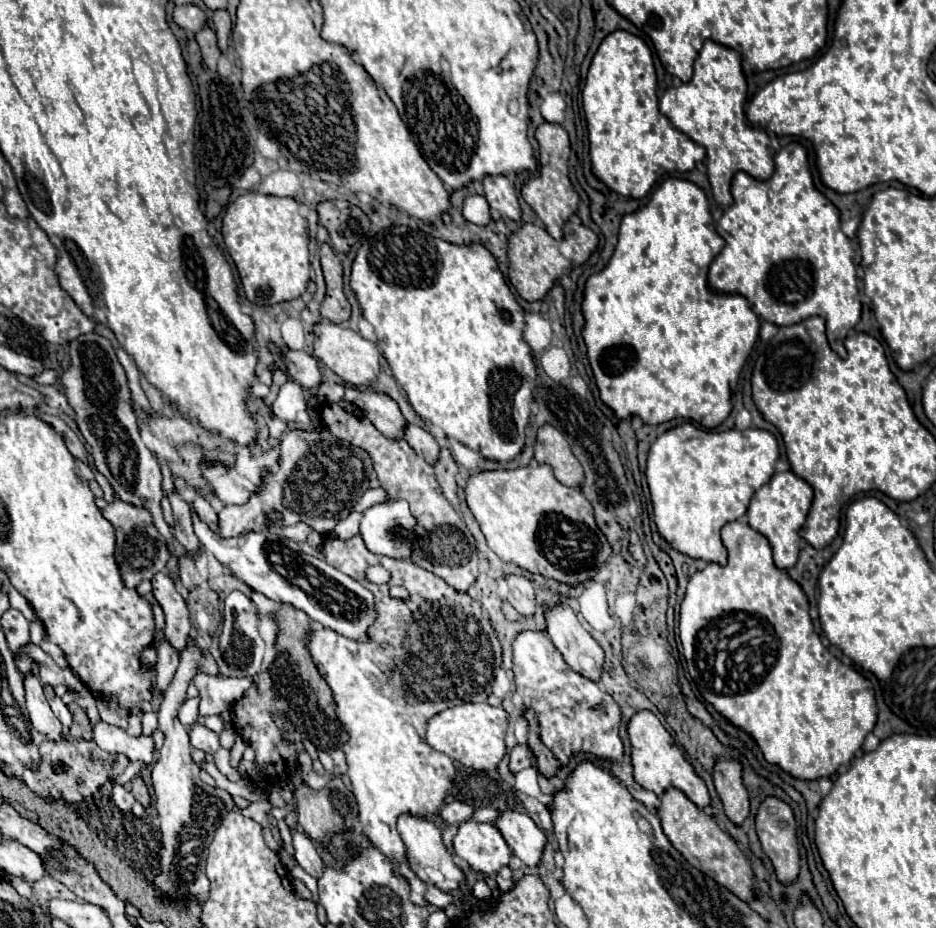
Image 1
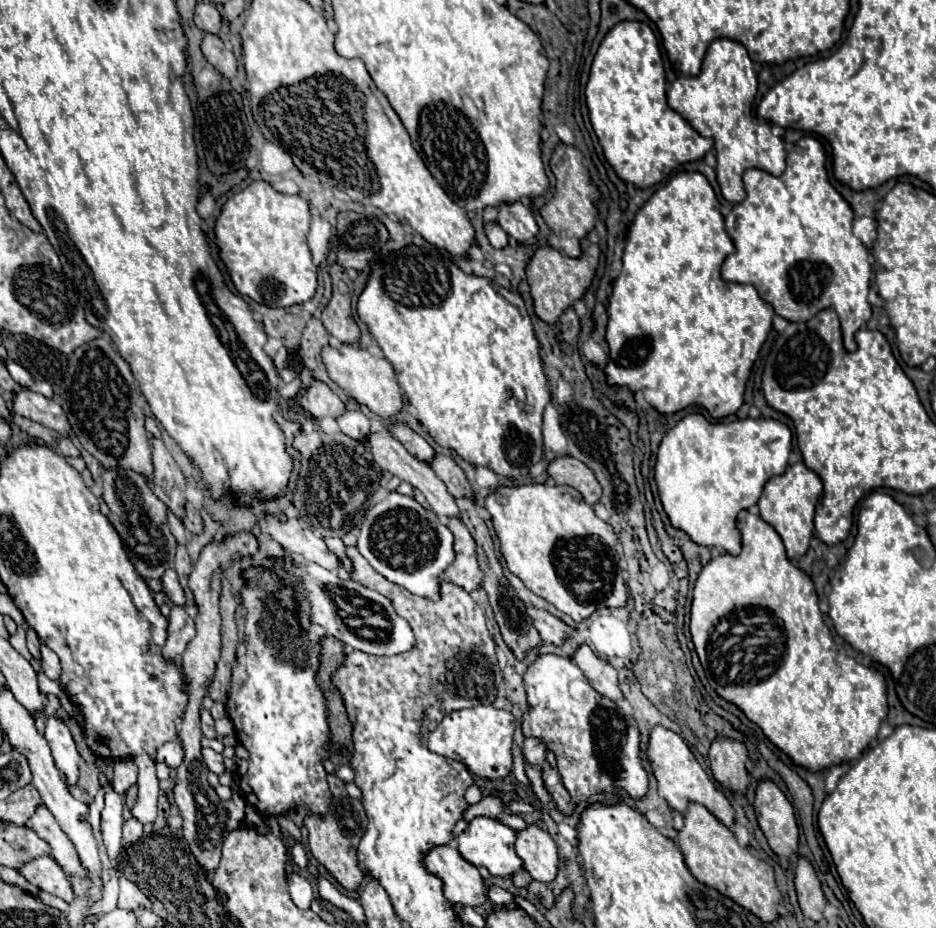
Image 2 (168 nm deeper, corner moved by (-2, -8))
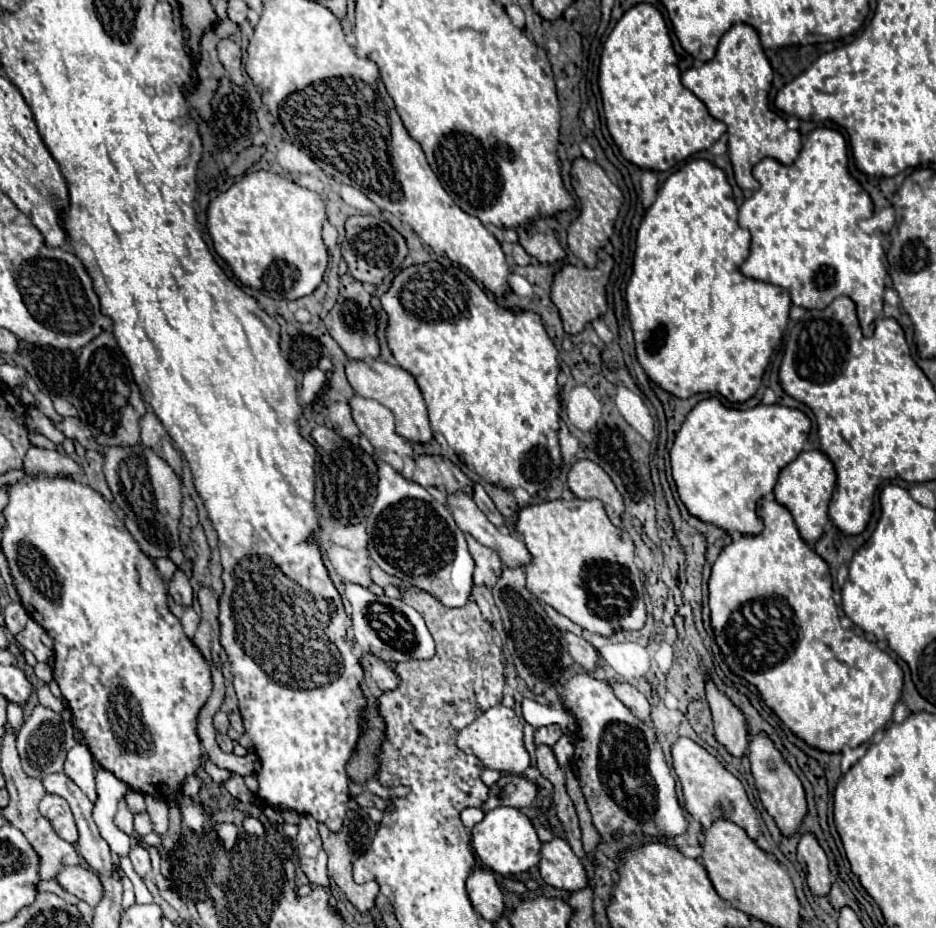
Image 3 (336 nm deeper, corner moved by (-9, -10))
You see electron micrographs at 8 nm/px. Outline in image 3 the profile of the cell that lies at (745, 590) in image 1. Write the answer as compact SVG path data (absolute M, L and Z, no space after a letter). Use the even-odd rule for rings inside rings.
M762 498L758 502L758 514L764 520L762 534L756 534L756 536L742 534L738 540L734 540L732 544L728 544L720 552L718 560L712 566L712 576L710 576L710 582L708 582L708 590L710 590L710 610L712 610L710 620L712 620L712 626L718 632L716 642L718 642L720 650L722 650L722 654L724 654L730 670L734 674L746 678L750 684L754 684L758 688L758 692L762 694L762 698L766 700L766 704L776 712L776 716L796 736L800 736L804 742L808 742L810 746L814 746L818 750L824 750L824 752L842 752L844 746L852 746L852 748L860 746L866 740L870 740L876 734L876 730L884 728L892 720L892 710L894 710L894 706L896 706L896 702L900 700L900 694L902 694L904 672L902 672L900 664L890 654L886 654L884 650L880 650L876 646L876 642L870 642L862 634L856 634L854 630L842 626L840 616L838 616L838 606L836 606L836 602L832 598L834 590L832 590L830 568L816 554L816 550L810 544L806 544L806 540L800 536L800 532L798 532L796 524L794 524L792 514L788 512L788 508L782 506L782 504L778 504L774 498Z

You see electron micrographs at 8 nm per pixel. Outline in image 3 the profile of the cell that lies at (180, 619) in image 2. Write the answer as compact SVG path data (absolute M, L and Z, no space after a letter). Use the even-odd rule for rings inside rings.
M176 568L172 580L168 582L168 592L172 594L172 598L174 598L178 604L186 604L186 606L192 604L192 586L190 586L190 580L188 580L188 576L184 574L184 570Z

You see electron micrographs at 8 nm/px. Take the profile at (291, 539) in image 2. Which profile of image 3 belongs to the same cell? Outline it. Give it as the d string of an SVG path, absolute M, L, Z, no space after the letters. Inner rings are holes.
M332 544L328 548L328 558L330 558L332 566L338 570L338 574L342 578L346 578L348 582L360 584L364 588L368 588L372 584L372 578L370 578L370 558L368 558L366 550L352 552L352 550L344 548L344 546Z

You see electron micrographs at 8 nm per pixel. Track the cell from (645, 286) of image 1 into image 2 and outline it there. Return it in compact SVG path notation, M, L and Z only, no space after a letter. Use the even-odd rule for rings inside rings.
M681 172L677 176L673 176L663 188L659 188L651 200L639 210L639 214L635 216L629 232L627 232L627 242L625 242L625 254L623 254L623 268L613 284L613 294L609 296L609 304L607 304L607 330L605 330L605 340L609 344L609 362L605 366L605 378L611 386L621 386L627 388L629 392L643 392L645 402L655 408L661 414L673 414L679 410L685 410L689 406L701 406L707 410L707 414L713 420L721 420L729 414L735 414L741 404L743 404L743 392L745 392L745 384L749 380L749 372L751 366L771 330L771 320L775 316L771 304L763 302L757 294L757 290L749 284L727 284L721 280L719 276L719 268L725 260L725 256L729 256L731 252L735 252L735 246L731 242L731 238L725 232L723 226L723 216L719 212L719 202L715 198L713 188L709 186L707 178L703 174L697 172Z

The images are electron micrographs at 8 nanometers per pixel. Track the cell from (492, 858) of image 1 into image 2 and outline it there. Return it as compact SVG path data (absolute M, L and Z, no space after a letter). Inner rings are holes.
M479 816L469 824L469 828L465 832L459 834L457 840L459 840L459 854L473 866L487 868L489 874L493 874L493 876L511 876L515 870L519 870L523 866L521 858L513 850L515 832L511 828L503 826L499 820Z

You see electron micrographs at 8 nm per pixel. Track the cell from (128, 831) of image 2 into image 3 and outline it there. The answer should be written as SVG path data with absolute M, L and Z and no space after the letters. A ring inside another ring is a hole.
M134 844L134 848L130 850L130 860L132 860L134 870L136 870L136 874L140 878L144 878L152 870L150 856L148 856L148 852L146 852L146 848L142 844Z

